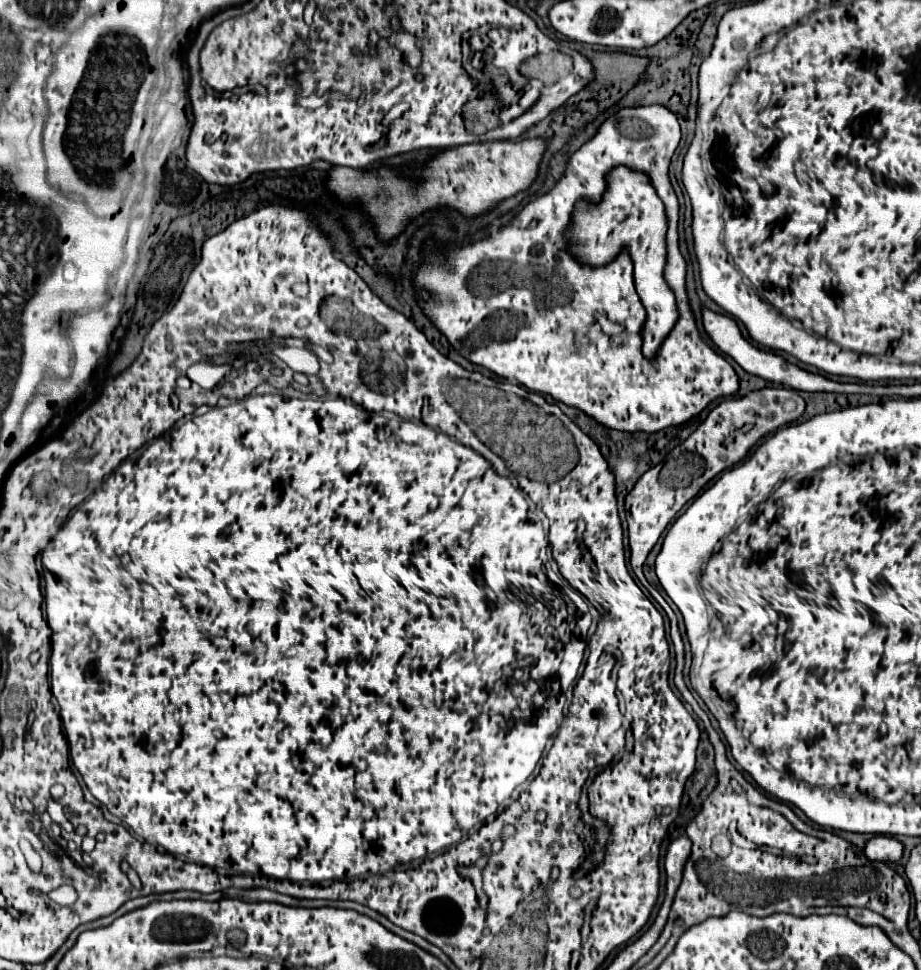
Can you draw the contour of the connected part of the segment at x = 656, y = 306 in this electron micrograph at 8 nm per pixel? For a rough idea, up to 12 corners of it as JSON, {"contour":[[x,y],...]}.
{"contour":[[609,171],[563,231],[579,265],[631,255],[653,359],[677,323],[667,213],[649,175]]}

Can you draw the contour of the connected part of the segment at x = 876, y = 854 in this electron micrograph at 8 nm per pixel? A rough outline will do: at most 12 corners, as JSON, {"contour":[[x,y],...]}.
{"contour":[[889,835],[867,841],[865,855],[875,861],[899,861],[903,843]]}

